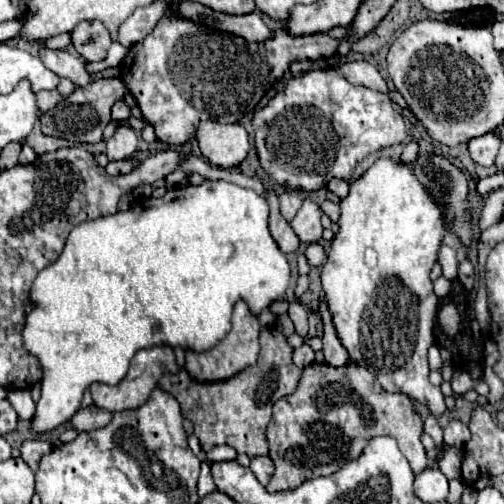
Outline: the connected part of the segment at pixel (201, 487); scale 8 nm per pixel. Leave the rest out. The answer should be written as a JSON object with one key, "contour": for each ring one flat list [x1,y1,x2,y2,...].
{"contour":[[202,464,202,470,200,470,200,478,198,478,198,496,204,498,206,494,214,492,216,490,216,484,212,480,212,474,210,474,210,468,208,464]]}

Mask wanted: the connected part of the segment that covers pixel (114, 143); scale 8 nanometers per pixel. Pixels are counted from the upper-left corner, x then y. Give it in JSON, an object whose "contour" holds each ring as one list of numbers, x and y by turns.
{"contour":[[118,126,114,136,106,144,108,144,106,154,108,154,110,160,130,158,136,152,136,148,138,148,136,134,134,134,134,130,130,126]]}

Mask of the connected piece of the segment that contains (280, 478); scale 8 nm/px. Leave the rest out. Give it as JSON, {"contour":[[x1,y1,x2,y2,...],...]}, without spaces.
{"contour":[[310,364,302,370,296,392,274,404,266,436,276,470,266,490,294,490,308,478,336,472,342,464,358,458,374,436,394,436,414,474,420,474,428,466,420,434,422,418,414,412,410,398,382,390,374,374,364,366,348,364,334,368,328,364]]}

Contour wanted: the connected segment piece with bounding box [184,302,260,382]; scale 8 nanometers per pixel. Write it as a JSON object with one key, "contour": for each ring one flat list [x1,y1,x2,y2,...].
{"contour":[[238,302,234,306,232,314,232,330,226,334,226,338,214,346,208,352,196,354,196,352,186,352,186,366,184,370,198,382,222,382,234,378,238,372,242,372,248,366,254,366,258,360,258,334,260,334,260,324,258,320,250,314,248,306,244,302]]}

